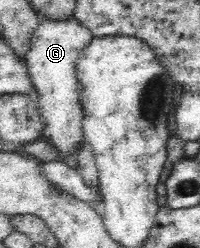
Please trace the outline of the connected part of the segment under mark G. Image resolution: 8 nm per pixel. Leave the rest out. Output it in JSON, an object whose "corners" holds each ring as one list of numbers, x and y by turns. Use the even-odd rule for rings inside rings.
{"corners":[[74,16,66,20,44,18,34,30,29,52,23,57,30,81,34,84,35,98,43,118,42,138,66,157,77,155,77,149,84,140,84,116,75,67,80,52,91,39,91,31,74,19]]}

